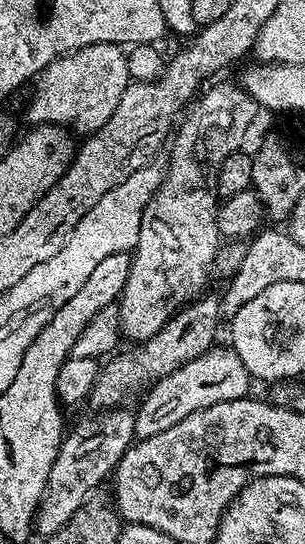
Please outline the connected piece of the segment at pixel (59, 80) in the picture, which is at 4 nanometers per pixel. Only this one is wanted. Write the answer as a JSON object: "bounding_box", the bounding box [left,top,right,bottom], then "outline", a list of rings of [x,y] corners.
{"bounding_box":[25,43,130,137],"outline":[[[92,43],[89,47],[78,47],[41,72],[25,115],[30,124],[68,125],[78,136],[88,137],[107,125],[130,82],[129,61],[118,44]]]}

